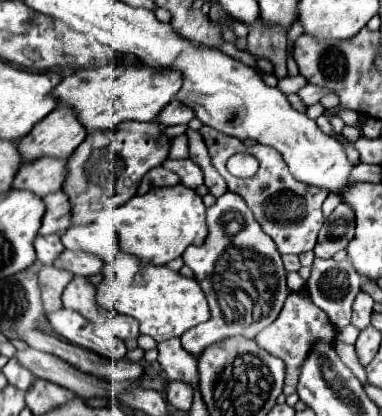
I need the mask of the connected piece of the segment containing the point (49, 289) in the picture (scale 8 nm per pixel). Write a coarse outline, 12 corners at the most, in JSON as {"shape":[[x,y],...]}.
{"shape":[[44,266],[38,274],[46,312],[62,310],[74,274]]}

